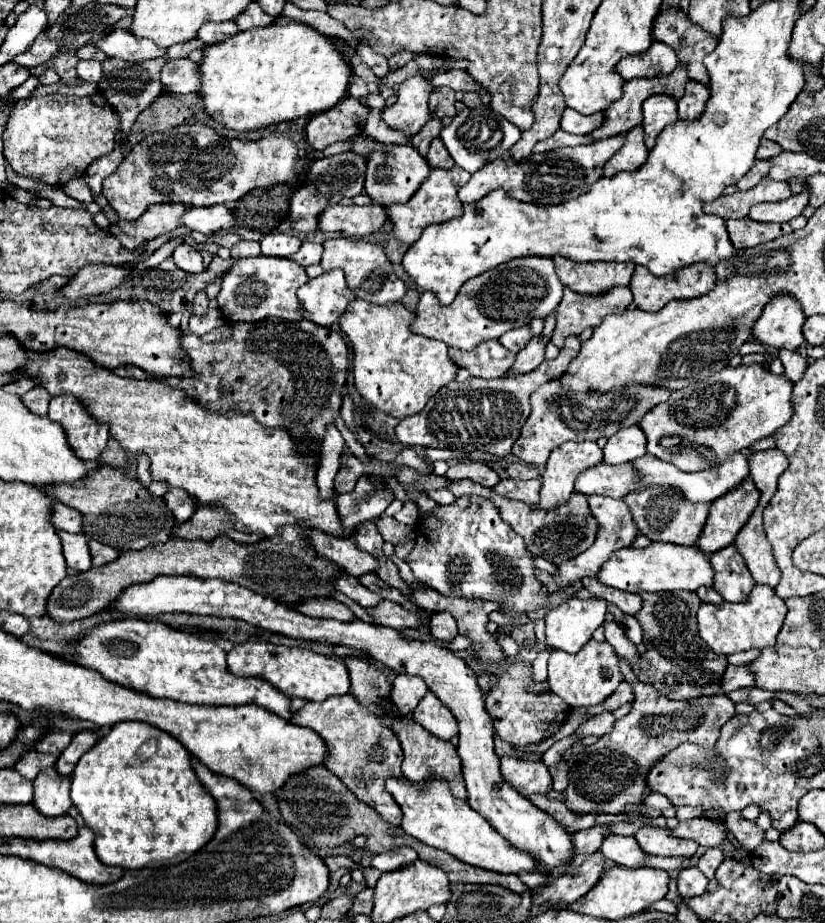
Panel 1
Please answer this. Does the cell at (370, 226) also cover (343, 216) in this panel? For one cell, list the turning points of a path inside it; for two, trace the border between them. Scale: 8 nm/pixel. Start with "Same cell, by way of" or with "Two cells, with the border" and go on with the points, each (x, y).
Same cell, by way of (358, 218)

